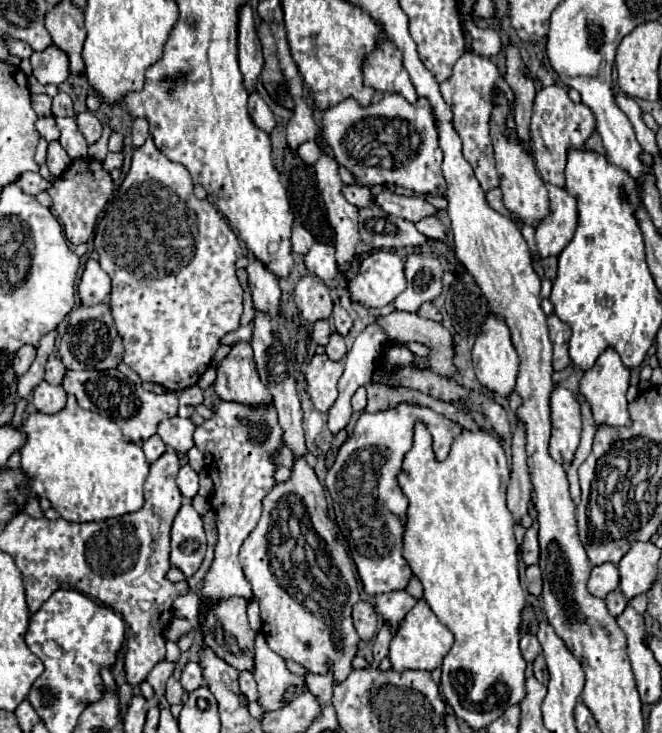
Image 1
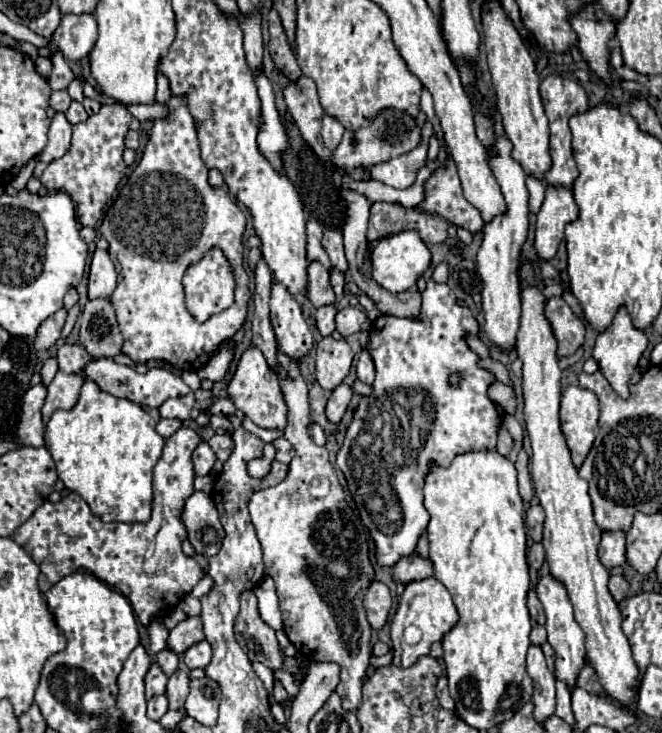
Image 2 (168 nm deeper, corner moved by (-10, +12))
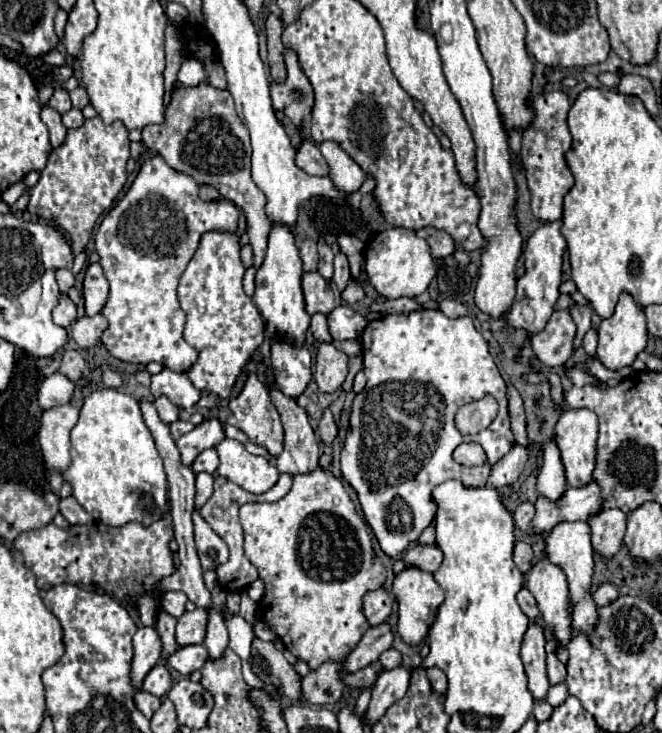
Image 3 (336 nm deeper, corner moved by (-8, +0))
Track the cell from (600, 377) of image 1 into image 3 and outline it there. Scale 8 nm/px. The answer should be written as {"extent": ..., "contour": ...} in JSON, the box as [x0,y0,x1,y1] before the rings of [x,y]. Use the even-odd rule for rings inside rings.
{"extent":[598,292,646,370],"contour":[[[622,292],[620,300],[616,304],[616,310],[610,318],[604,318],[602,324],[598,326],[598,358],[600,362],[610,368],[610,370],[620,370],[636,360],[636,354],[646,348],[646,316],[644,308],[636,304],[636,300],[628,294]]]}

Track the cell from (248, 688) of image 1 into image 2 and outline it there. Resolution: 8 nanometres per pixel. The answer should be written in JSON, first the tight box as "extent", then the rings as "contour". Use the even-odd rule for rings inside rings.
{"extent":[272,670,298,698],"contour":[[[274,670],[272,674],[274,674],[274,680],[288,692],[290,698],[294,698],[294,696],[298,694],[298,684],[296,684],[296,680],[294,680],[288,672],[284,672],[284,670]]]}

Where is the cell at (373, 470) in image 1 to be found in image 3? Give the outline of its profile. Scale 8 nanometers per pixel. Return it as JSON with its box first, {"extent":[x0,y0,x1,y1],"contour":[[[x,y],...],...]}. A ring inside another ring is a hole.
{"extent":[340,310,514,558],"contour":[[[418,310],[418,312],[410,312],[410,314],[388,314],[388,316],[382,316],[382,318],[374,320],[374,322],[370,322],[370,324],[364,328],[364,332],[362,332],[362,346],[364,346],[364,374],[366,374],[368,382],[366,382],[366,388],[364,388],[360,394],[356,394],[356,398],[354,398],[354,402],[352,402],[352,410],[350,410],[350,430],[348,430],[344,448],[342,448],[342,460],[340,460],[340,462],[342,462],[342,474],[344,474],[344,478],[346,478],[346,480],[354,486],[354,490],[358,492],[358,500],[360,500],[360,504],[362,504],[364,516],[366,516],[368,524],[372,526],[372,530],[374,530],[374,534],[376,534],[376,538],[378,538],[378,542],[380,542],[380,548],[382,548],[388,556],[394,558],[394,556],[398,556],[400,552],[404,552],[404,550],[410,546],[410,542],[416,542],[418,536],[422,534],[422,530],[424,530],[426,526],[430,526],[430,522],[434,520],[434,516],[436,516],[436,502],[432,500],[432,488],[436,488],[438,484],[442,484],[442,482],[446,482],[446,480],[460,480],[466,488],[480,488],[480,486],[484,486],[484,484],[486,484],[486,478],[488,478],[488,474],[490,474],[490,466],[496,464],[496,462],[514,446],[514,436],[512,436],[510,418],[508,418],[506,382],[504,382],[504,378],[502,378],[502,374],[500,374],[500,370],[498,370],[494,358],[492,358],[490,352],[488,352],[486,340],[484,340],[482,334],[474,328],[474,322],[472,322],[470,316],[462,316],[462,318],[452,320],[452,318],[444,316],[440,310]],[[486,394],[492,394],[492,396],[498,400],[498,404],[500,404],[498,416],[494,418],[494,422],[492,422],[484,432],[478,432],[476,436],[466,436],[466,442],[478,442],[478,444],[484,448],[484,452],[486,452],[486,456],[488,456],[488,462],[486,462],[484,466],[472,466],[472,468],[464,468],[464,466],[460,466],[460,464],[454,466],[452,452],[454,452],[454,448],[456,448],[458,444],[464,442],[464,436],[456,430],[454,414],[456,414],[456,410],[458,410],[462,404],[480,400],[480,398],[484,398]],[[402,402],[406,402],[408,406],[402,404]],[[400,412],[408,412],[406,418],[404,418],[404,422],[400,422]],[[384,428],[386,428],[386,430],[384,430]]]}

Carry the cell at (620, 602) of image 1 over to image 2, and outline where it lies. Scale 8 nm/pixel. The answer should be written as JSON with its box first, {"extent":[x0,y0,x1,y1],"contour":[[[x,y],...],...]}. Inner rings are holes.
{"extent":[608,576,632,602],"contour":[[[612,576],[608,588],[610,588],[610,594],[614,596],[616,602],[620,602],[620,600],[632,596],[632,592],[630,592],[630,584],[626,582],[624,576]]]}

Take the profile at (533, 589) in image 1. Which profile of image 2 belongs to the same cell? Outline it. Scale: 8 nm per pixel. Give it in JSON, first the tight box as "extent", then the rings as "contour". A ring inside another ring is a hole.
{"extent":[528,544,546,574],"contour":[[[532,544],[530,550],[528,550],[528,564],[530,564],[530,570],[532,570],[534,574],[542,568],[544,560],[546,560],[546,554],[544,554],[542,544]]]}

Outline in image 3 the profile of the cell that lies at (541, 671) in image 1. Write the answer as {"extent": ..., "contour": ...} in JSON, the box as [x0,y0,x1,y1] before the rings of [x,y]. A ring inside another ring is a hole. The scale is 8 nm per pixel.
{"extent":[548,648,566,684],"contour":[[[550,648],[548,650],[548,678],[550,678],[550,684],[560,684],[566,680],[566,666],[556,658],[554,650]]]}

